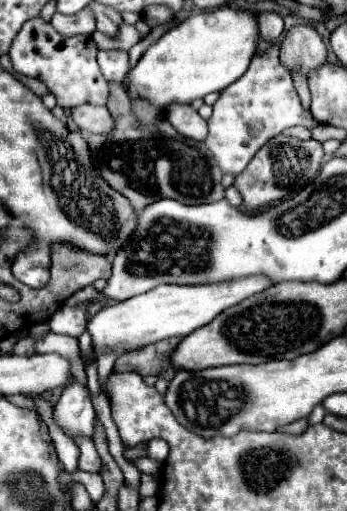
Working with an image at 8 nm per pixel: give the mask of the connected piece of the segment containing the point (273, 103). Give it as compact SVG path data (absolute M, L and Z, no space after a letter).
M269 44L263 52L255 52L247 72L225 90L221 90L213 104L209 122L209 136L205 146L213 152L217 164L225 174L241 174L255 152L271 138L291 126L313 128L319 122L307 116L301 108L291 74L279 62L279 46Z

